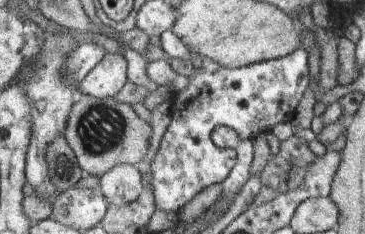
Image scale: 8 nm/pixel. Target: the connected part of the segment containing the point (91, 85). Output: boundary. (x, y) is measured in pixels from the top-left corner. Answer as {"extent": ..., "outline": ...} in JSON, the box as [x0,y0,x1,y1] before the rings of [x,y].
{"extent":[79,53,128,99],"outline":[[[106,53],[79,84],[79,95],[107,99],[117,95],[128,81],[128,59],[120,53]]]}

